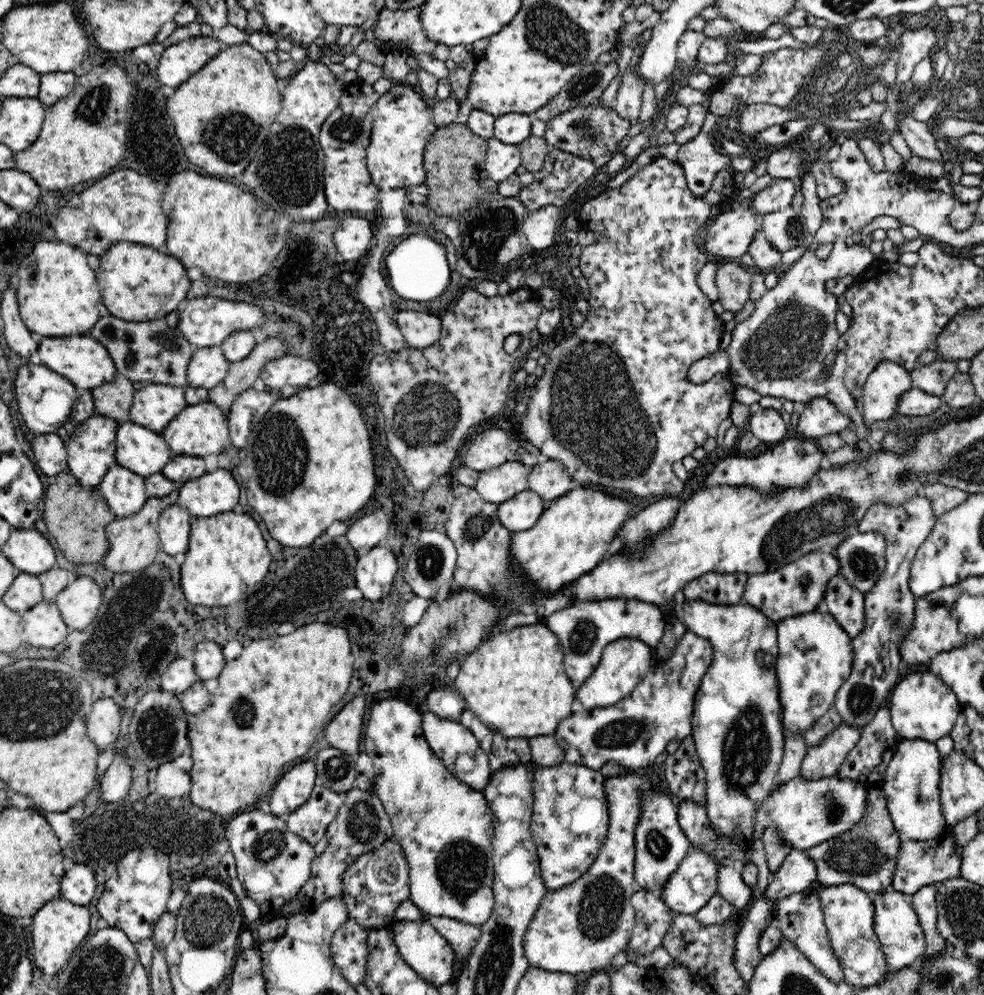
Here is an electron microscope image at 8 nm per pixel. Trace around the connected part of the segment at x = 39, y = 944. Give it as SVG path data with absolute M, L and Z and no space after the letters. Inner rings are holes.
M58 898L44 904L32 920L31 952L34 955L34 964L44 976L55 979L56 974L70 961L74 950L87 938L86 935L90 930L90 912L87 906L77 906L68 900Z

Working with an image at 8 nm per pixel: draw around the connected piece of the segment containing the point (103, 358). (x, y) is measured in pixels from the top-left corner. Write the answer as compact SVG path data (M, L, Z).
M67 336L58 338L44 338L38 350L40 365L48 366L54 372L70 379L79 391L86 391L108 384L115 379L117 368L107 348L98 340L88 336Z

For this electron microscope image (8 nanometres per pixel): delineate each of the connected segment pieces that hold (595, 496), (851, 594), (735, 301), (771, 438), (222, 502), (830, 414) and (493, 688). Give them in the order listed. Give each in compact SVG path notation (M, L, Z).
M577 488L553 500L532 528L513 533L511 555L541 594L554 594L600 564L614 537L632 517L630 512L632 504L627 500L604 491Z
M838 573L826 582L819 608L820 612L828 613L836 619L850 640L862 632L865 625L864 594L856 591L844 579L844 575Z
M726 261L718 267L715 283L725 310L736 312L750 300L751 276L738 263Z
M774 408L762 409L756 414L751 414L746 426L758 441L777 444L784 440L789 429L779 410Z
M228 470L206 472L178 488L177 502L191 517L214 516L232 510L238 501L238 484Z
M816 396L804 404L804 412L800 415L796 428L804 438L816 440L829 434L838 434L851 423L850 417L840 413L835 403Z
M542 624L520 626L490 638L474 652L470 652L460 664L460 672L452 684L454 689L458 690L458 694L462 694L464 700L468 700L467 708L470 708L484 724L506 728L506 730L498 730L500 734L508 738L526 737L527 739L552 735L556 732L560 720L570 716L570 704L574 702L576 696L574 686L564 672L562 660L564 660L564 652L560 652L558 636L554 636L550 628Z

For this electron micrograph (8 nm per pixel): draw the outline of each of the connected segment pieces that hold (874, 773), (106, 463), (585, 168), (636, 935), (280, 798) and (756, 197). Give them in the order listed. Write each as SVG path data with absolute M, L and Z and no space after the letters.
M879 708L874 718L866 725L860 728L860 738L854 744L854 748L846 754L844 762L840 764L836 775L840 779L850 779L860 781L867 787L878 786L884 781L886 769L890 759L894 756L897 744L902 738L897 734L892 726L890 711L888 708Z
M94 415L80 426L73 429L71 440L66 444L68 453L68 472L72 473L79 484L88 489L94 489L102 483L108 469L116 462L116 431L119 424L111 418Z
M551 148L542 168L533 173L533 182L522 188L517 198L526 206L529 214L548 204L559 207L576 192L578 186L582 186L587 178L595 175L600 175L599 169L590 159Z
M636 887L631 897L635 911L634 932L625 949L628 964L638 964L640 956L652 954L661 946L673 916L676 914L660 900L658 894Z
M313 759L306 760L300 766L286 772L270 794L270 813L285 818L299 806L308 802L312 789L317 783L316 777Z
M773 178L765 188L752 196L748 204L759 216L786 209L792 204L798 185L798 180L792 178Z

